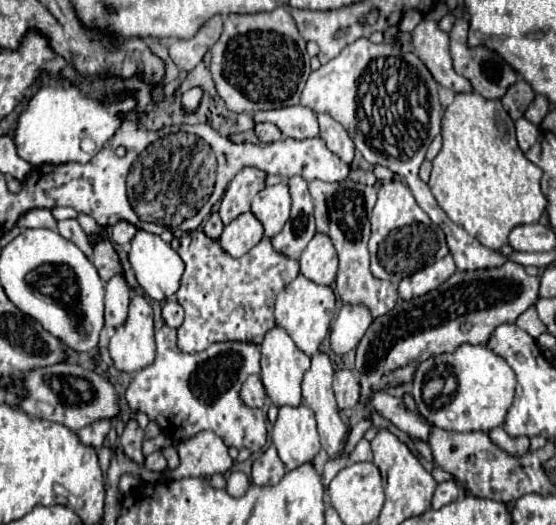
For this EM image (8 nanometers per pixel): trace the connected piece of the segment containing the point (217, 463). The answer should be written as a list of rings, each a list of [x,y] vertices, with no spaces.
[[[201,431],[191,439],[179,441],[179,467],[167,471],[171,479],[185,477],[211,477],[215,473],[225,473],[231,469],[233,459],[225,443],[213,431]]]

